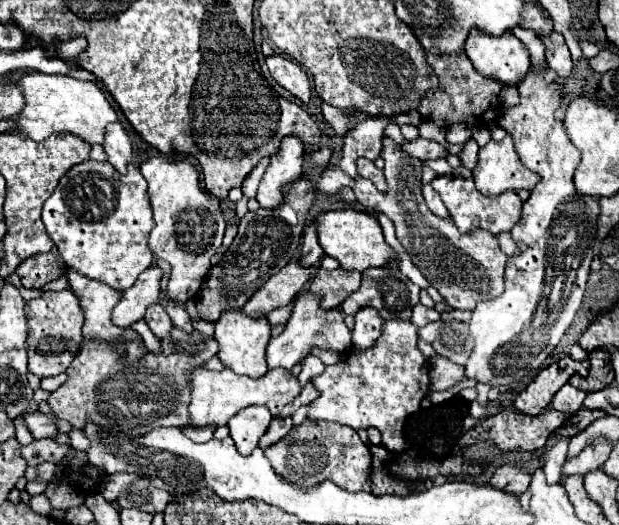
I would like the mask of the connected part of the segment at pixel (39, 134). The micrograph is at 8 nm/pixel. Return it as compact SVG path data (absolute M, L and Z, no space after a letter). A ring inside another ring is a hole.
M41 72L23 74L21 88L25 92L25 108L19 112L17 130L41 142L51 134L69 132L89 144L103 144L105 126L119 122L117 112L95 82L81 82L73 76L49 76Z

